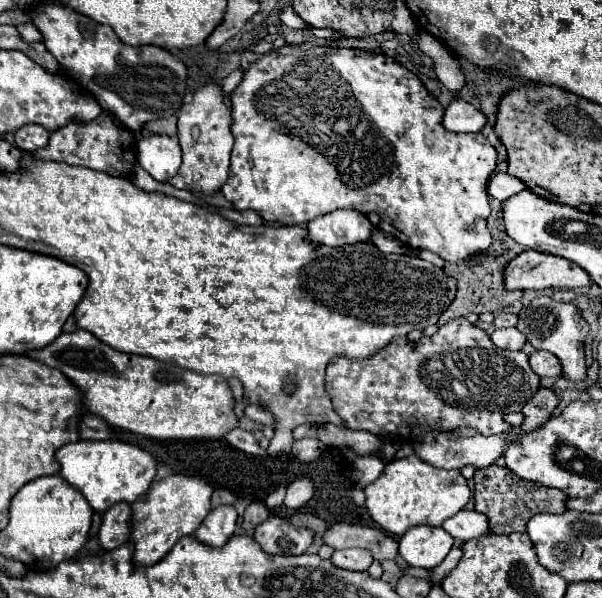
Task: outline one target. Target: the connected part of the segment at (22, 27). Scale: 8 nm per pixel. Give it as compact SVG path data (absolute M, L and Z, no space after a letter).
M19 24L17 30L19 30L19 36L23 42L43 42L41 32L33 24Z

